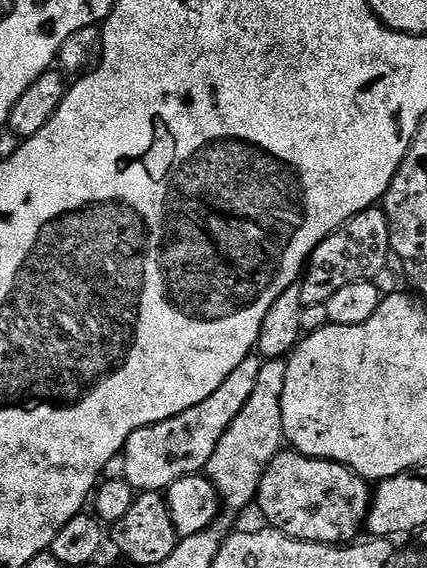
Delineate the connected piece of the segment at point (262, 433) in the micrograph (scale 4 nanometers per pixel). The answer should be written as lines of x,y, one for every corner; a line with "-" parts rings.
265,359
258,369
258,381
254,381
254,393
242,407
242,413
230,421
230,429
222,433
218,449
205,465
203,474
214,485
216,494
225,512
236,515
256,502
256,494
262,481
262,473
274,461
274,457
285,446
282,425
282,389
286,385
287,359

